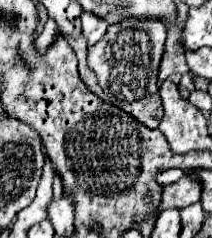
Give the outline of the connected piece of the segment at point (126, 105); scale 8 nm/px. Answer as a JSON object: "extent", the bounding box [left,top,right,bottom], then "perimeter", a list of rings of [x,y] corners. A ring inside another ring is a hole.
{"extent":[88,17,166,129],"perimeter":[[[128,17],[112,23],[96,45],[88,47],[88,67],[94,71],[98,85],[110,97],[110,103],[132,115],[148,129],[158,129],[162,119],[162,101],[158,97],[158,65],[166,41],[166,27],[160,19]]]}

